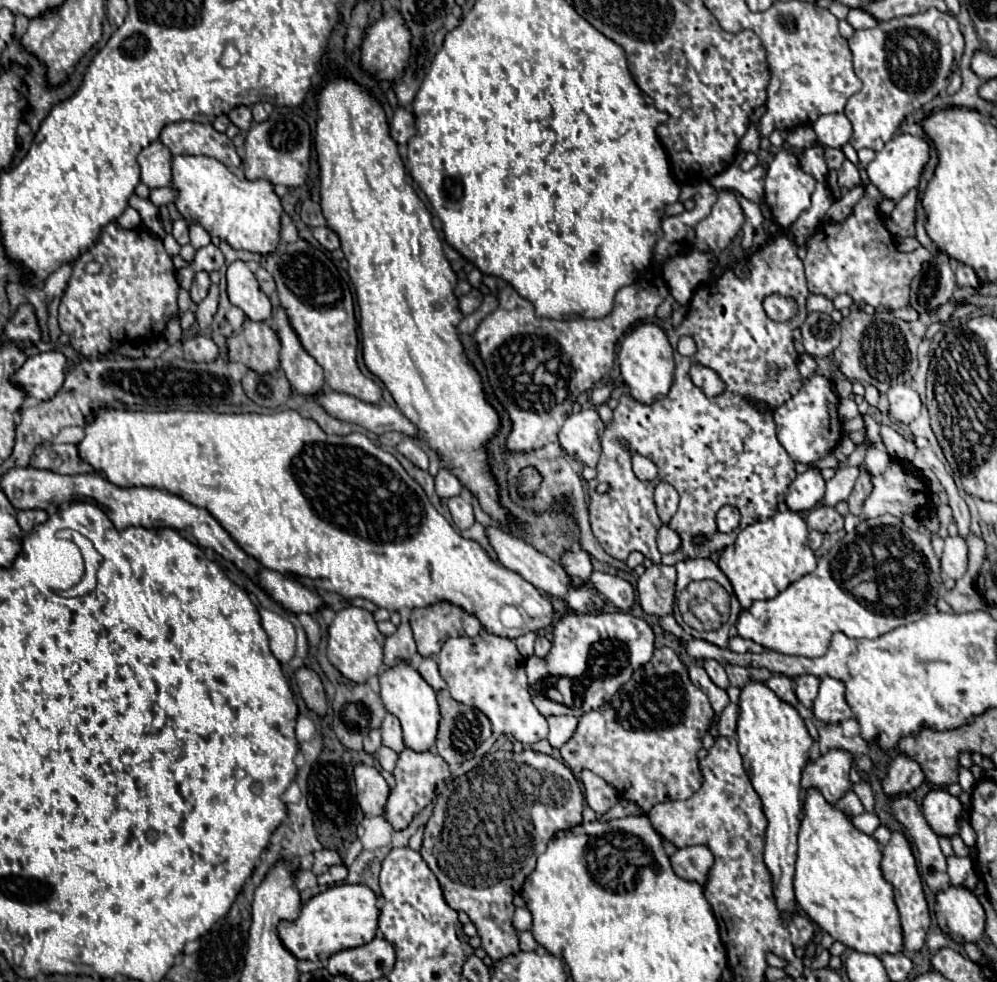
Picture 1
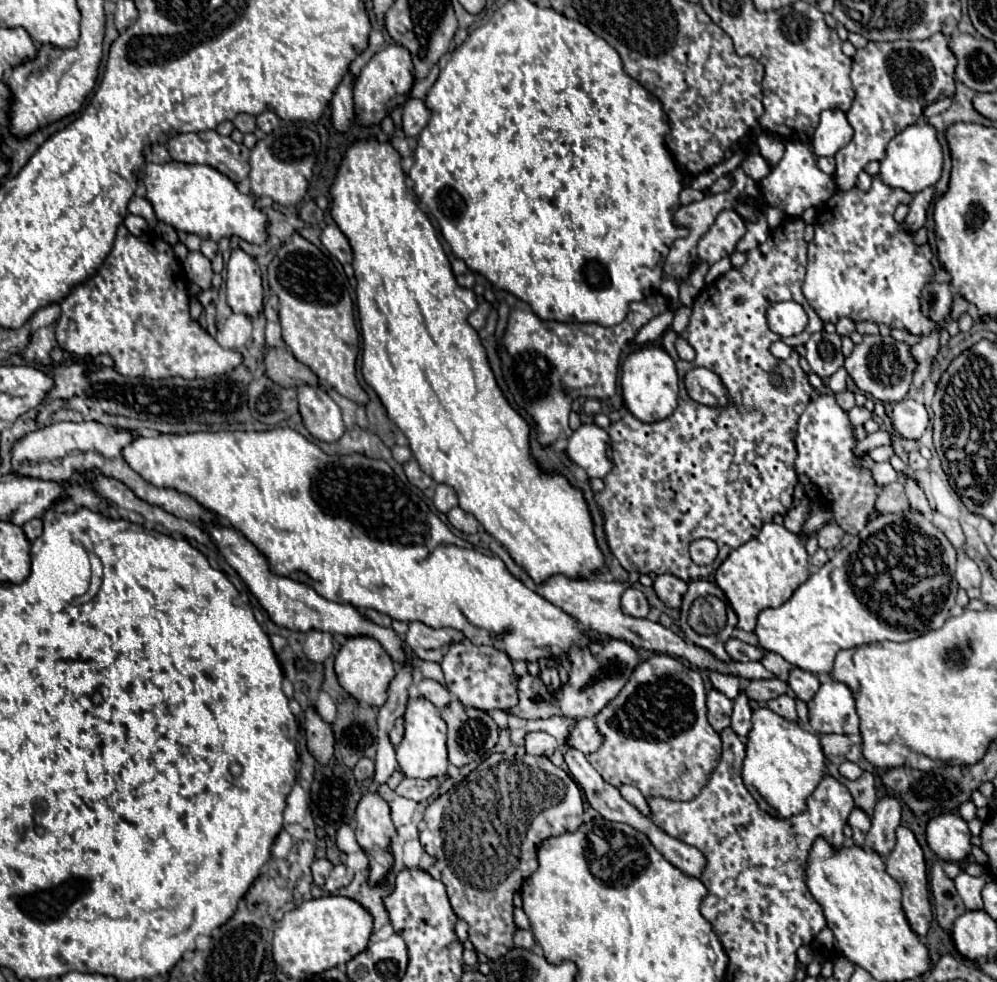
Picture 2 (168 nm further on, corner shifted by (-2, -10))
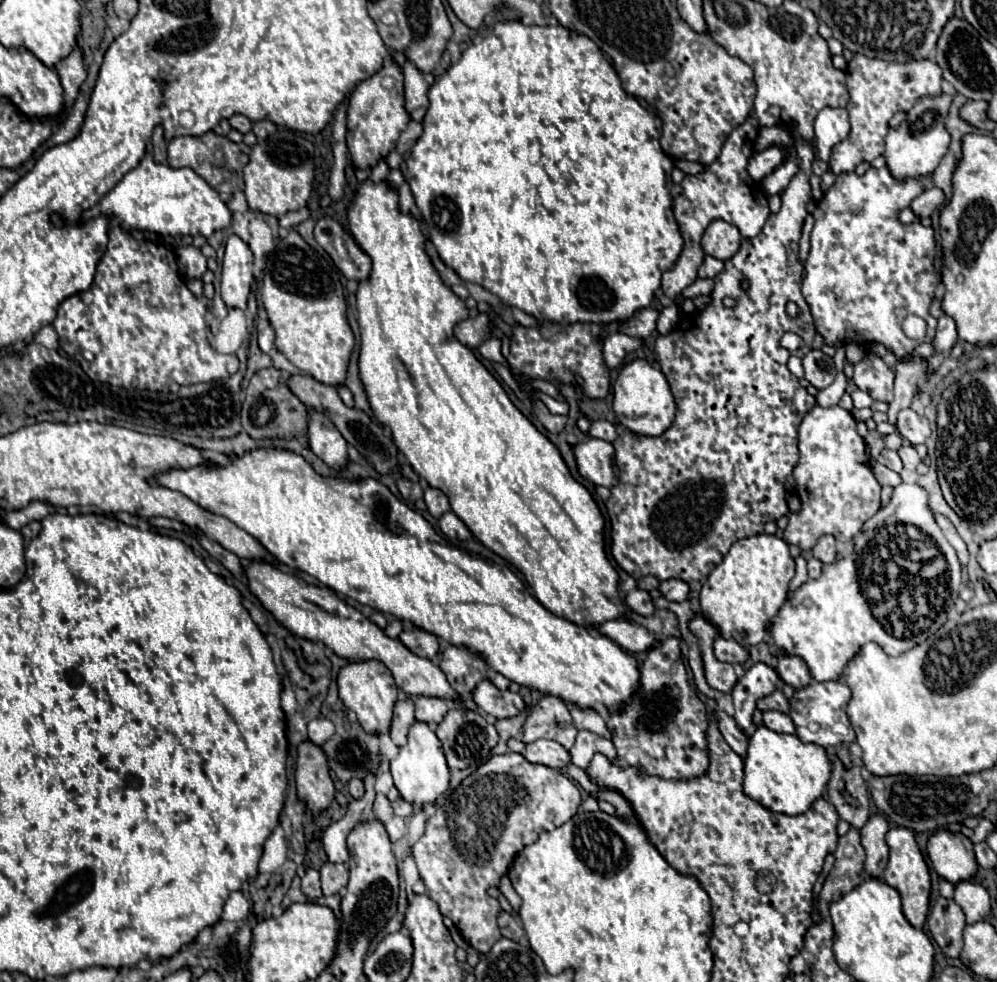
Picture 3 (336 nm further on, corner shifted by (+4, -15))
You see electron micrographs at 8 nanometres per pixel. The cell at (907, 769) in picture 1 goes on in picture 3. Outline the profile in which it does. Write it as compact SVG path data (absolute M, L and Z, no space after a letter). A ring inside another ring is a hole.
M881 812L873 814L867 820L867 824L861 828L861 844L867 852L865 870L875 878L881 878L887 866L887 858L889 858L889 848L885 842L887 832L889 832L889 822Z

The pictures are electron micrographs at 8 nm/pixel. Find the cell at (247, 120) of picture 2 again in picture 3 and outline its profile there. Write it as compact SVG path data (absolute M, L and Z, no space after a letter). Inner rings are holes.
M241 114L231 116L231 118L229 118L229 124L231 124L231 128L239 130L241 134L247 134L247 132L251 130L251 120L249 120L249 118L245 118L245 116L241 116Z

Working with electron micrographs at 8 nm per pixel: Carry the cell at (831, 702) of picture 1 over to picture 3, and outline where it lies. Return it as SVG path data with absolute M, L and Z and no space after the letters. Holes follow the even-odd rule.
M811 682L803 690L797 690L791 698L791 712L789 716L793 718L797 726L797 736L803 742L813 742L823 748L835 746L835 744L849 744L855 741L855 732L847 718L847 702L851 698L851 690L843 682ZM811 722L817 722L821 726L819 732L811 732L807 726Z

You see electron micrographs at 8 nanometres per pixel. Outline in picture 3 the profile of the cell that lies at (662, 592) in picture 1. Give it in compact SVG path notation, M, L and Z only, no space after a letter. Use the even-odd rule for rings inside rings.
M665 580L659 584L659 592L669 600L669 602L683 602L687 600L689 586L683 580Z

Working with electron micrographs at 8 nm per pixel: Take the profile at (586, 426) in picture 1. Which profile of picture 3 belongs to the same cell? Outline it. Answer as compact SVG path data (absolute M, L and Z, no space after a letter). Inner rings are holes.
M587 438L573 446L579 474L595 486L611 488L617 484L617 470L613 468L615 450L611 442L599 438Z

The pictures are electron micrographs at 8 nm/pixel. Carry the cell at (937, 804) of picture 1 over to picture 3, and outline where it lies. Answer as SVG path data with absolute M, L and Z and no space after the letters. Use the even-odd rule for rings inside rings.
M937 830L927 842L927 854L935 872L953 884L969 880L977 872L973 844L961 832Z

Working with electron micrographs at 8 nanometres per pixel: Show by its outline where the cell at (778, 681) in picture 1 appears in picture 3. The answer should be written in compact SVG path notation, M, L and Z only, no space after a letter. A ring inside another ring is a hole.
M767 710L763 712L763 724L775 732L785 732L785 734L795 734L795 724L793 720L777 710Z

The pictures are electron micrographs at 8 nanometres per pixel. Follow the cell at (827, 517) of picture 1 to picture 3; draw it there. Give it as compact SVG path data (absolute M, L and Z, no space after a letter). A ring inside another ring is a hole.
M829 534L821 536L821 538L817 540L817 544L813 546L811 554L813 554L817 560L821 560L823 564L831 564L831 562L835 560L835 538L829 536Z

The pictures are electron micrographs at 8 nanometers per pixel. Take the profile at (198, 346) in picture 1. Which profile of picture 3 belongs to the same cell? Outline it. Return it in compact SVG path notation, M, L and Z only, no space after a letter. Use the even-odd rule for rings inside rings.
M115 224L109 230L109 244L97 264L97 274L91 288L59 304L53 328L59 336L59 346L81 364L91 380L121 388L165 392L173 382L179 386L189 386L229 378L237 372L237 356L219 354L207 342L207 324L203 320L207 308L207 298L195 298L187 290L183 278L179 276L173 250L155 242L139 242L125 228Z

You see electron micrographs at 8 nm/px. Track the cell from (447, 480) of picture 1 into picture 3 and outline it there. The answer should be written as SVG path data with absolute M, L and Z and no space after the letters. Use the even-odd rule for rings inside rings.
M427 488L425 490L425 504L427 504L427 510L429 510L429 514L433 518L439 518L441 514L451 510L447 496L441 490L437 490L437 488Z

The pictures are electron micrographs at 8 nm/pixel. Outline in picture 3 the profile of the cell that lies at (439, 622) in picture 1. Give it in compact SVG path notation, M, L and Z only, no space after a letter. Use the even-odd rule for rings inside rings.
M411 628L411 630L403 630L399 634L399 640L417 656L429 658L433 660L439 652L439 638L427 630L421 628Z

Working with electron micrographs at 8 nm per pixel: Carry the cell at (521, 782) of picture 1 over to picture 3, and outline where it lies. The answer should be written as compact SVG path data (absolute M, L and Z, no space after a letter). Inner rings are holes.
M509 752L503 756L491 756L483 766L467 776L427 820L425 834L411 848L413 858L419 866L421 880L425 882L427 896L439 904L441 914L453 920L463 938L477 952L485 954L497 940L501 940L501 932L497 926L497 916L501 914L501 908L497 898L491 898L487 890L491 886L499 888L501 878L507 876L513 858L521 852L521 848L533 844L533 840L537 840L541 832L559 828L561 824L571 820L577 814L579 804L579 790L563 772L545 768L541 764L531 764L521 754Z

